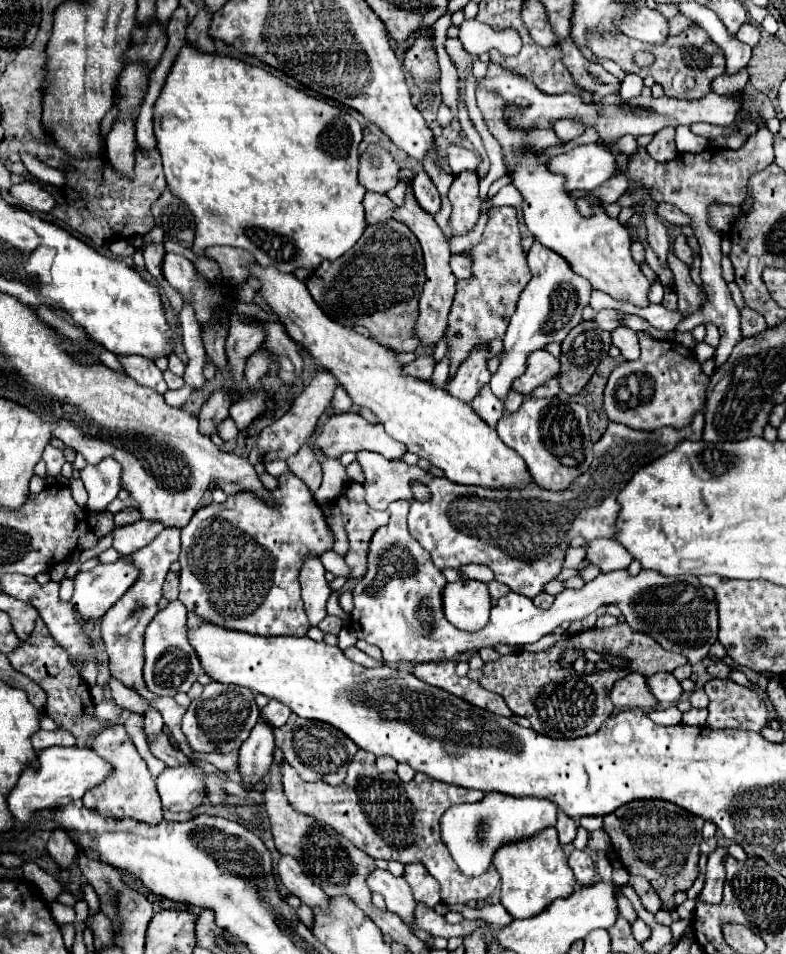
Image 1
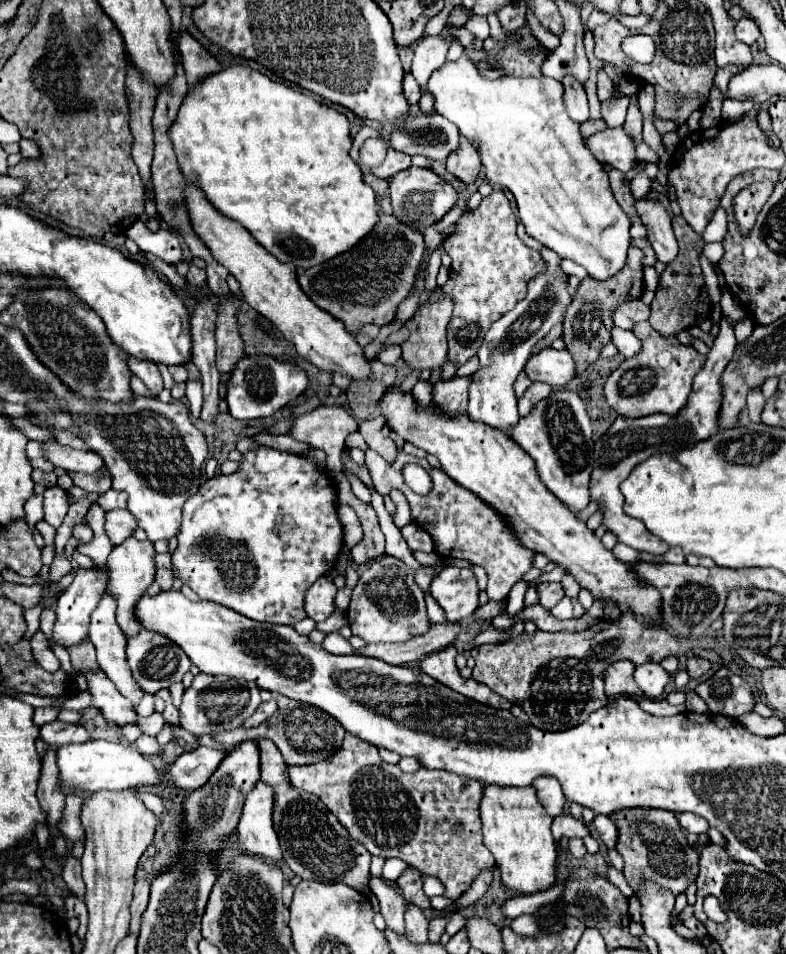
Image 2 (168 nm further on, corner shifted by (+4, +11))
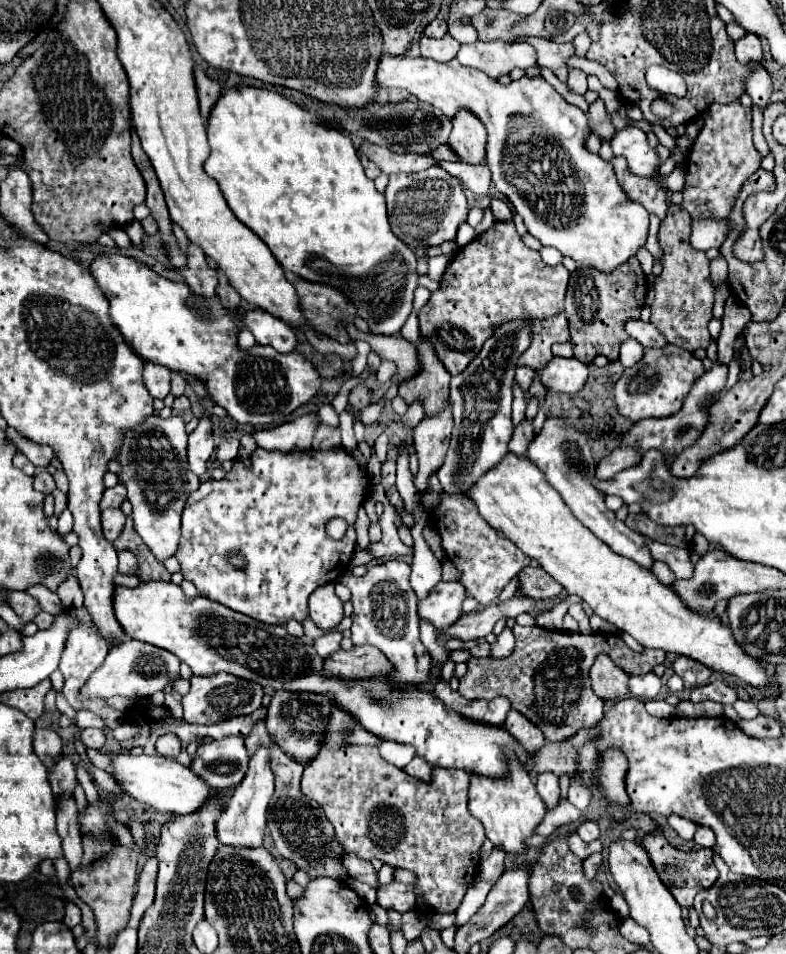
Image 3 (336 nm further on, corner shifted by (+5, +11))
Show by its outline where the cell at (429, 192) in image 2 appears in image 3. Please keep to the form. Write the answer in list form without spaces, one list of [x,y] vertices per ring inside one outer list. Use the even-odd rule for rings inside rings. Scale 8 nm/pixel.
[[[429,167],[421,173],[395,173],[389,175],[389,185],[385,189],[389,223],[393,233],[409,247],[419,245],[441,245],[445,241],[455,241],[457,229],[467,221],[469,205],[463,193],[461,179],[449,175],[441,167]]]

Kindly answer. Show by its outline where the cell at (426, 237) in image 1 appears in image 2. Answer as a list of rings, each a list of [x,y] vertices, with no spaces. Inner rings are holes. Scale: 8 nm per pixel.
[[[434,287],[430,291],[430,297],[424,305],[416,309],[416,313],[402,325],[402,329],[408,329],[408,339],[400,345],[402,347],[402,359],[410,363],[412,369],[436,369],[442,367],[446,361],[446,327],[452,313],[452,299],[444,295],[442,287]]]

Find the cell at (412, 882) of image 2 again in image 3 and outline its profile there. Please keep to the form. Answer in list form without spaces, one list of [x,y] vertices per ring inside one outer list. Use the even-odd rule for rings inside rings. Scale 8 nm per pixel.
[[[389,883],[377,889],[377,905],[381,905],[383,909],[391,909],[391,911],[399,911],[399,913],[407,913],[415,907],[415,895],[413,895],[413,887],[411,885],[403,885],[403,883]]]

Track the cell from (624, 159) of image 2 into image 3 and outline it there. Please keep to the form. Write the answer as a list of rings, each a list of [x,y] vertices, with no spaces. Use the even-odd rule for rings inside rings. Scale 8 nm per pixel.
[[[627,127],[611,139],[615,155],[627,159],[629,169],[641,177],[657,177],[661,159],[655,147],[647,143],[647,135],[639,127]]]

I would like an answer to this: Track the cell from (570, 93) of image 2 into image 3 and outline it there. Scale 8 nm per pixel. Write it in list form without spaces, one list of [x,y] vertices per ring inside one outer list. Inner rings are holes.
[[[569,69],[569,81],[567,87],[579,95],[585,95],[587,91],[587,75],[579,69]]]

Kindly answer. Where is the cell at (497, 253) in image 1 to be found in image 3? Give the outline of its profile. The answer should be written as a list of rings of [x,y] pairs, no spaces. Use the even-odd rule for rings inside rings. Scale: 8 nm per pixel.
[[[497,221],[491,229],[455,253],[439,281],[439,291],[431,293],[431,299],[419,311],[419,333],[423,339],[433,343],[435,355],[445,365],[445,369],[451,375],[459,375],[475,359],[475,355],[479,355],[483,343],[495,333],[495,327],[501,327],[513,319],[547,319],[561,313],[567,281],[569,271],[563,265],[545,265],[537,251],[523,245],[511,221]]]

